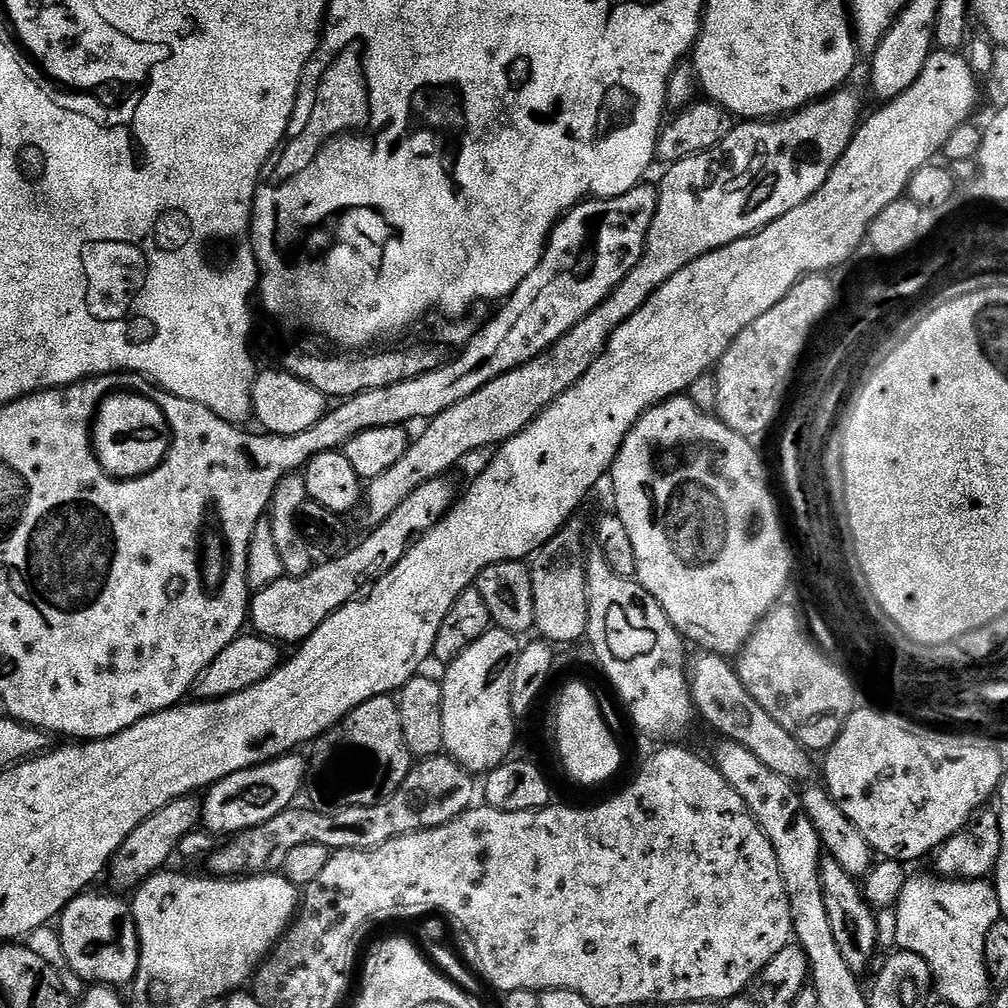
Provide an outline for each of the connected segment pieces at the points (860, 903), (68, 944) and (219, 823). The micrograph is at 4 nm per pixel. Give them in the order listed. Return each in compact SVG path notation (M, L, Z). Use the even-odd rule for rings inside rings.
M825 855L820 861L820 881L822 882L822 894L826 898L826 914L830 914L830 930L834 930L834 942L838 942L838 950L842 950L842 958L846 958L846 966L857 974L863 973L862 970L872 960L872 955L877 955L876 946L876 912L870 907L857 877L846 874L834 858Z
M89 890L82 896L76 896L64 908L58 917L62 950L65 962L74 975L92 986L124 986L131 985L136 979L138 962L140 961L140 939L136 933L136 923L132 917L131 907L124 904L116 896L103 896L97 890Z
M300 754L279 756L258 766L250 766L246 770L238 770L203 793L200 806L200 818L203 827L213 837L231 838L250 830L254 826L262 826L270 822L278 814L297 803L296 795L301 795L306 784L309 761Z

